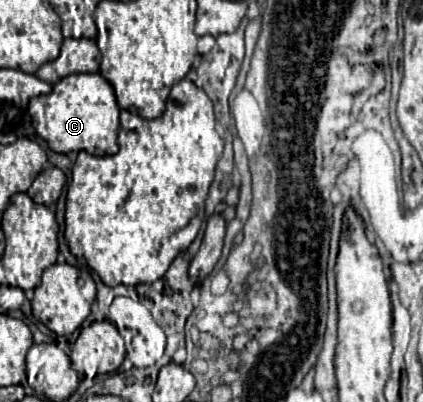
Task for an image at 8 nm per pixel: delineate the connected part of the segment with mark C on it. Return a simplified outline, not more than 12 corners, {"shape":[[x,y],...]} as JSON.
{"shape":[[70,74],[30,100],[54,152],[118,152],[114,88]]}

